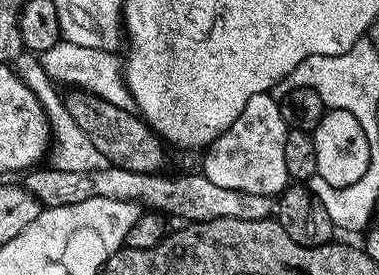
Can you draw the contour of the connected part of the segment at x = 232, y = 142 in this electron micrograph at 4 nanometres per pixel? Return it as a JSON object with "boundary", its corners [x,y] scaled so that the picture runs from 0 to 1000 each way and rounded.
{"boundary":[[[723,342],[657,353],[657,382],[636,396],[636,425],[544,538],[530,633],[591,687],[636,691],[734,713],[760,676],[752,607],[757,447],[741,425],[736,360]]]}

